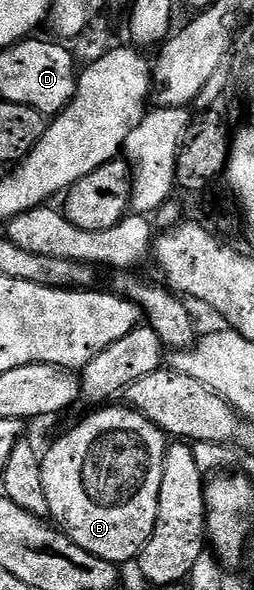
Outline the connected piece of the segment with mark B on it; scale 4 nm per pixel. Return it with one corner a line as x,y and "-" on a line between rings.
120,403
111,404
109,407
100,407
89,415
85,421
80,421
69,433
64,433
48,450
43,450
40,466
42,467
42,487
46,487
46,505
51,520
62,530
68,538
82,551
90,551
98,559
106,559
117,567
124,567
127,561
135,562
140,553
144,550
144,545
150,539
150,535
156,526
158,519
158,503
160,502
160,492
162,491
162,475
164,474
164,452
168,450
169,442
166,435
154,423
150,423
148,417
136,412
131,407
125,407

